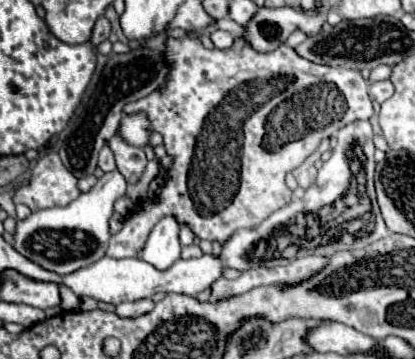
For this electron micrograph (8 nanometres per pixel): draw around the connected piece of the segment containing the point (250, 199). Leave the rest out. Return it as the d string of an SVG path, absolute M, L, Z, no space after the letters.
M168 36L164 42L164 60L168 66L166 84L146 98L128 102L124 112L132 114L142 110L148 114L152 130L164 136L166 152L174 156L174 164L168 170L162 194L156 200L144 202L140 210L130 212L122 230L110 238L106 254L114 258L138 256L150 230L158 218L166 214L174 214L180 224L188 224L198 238L220 244L236 230L258 228L264 218L290 202L292 190L284 182L286 172L300 166L338 126L342 128L356 120L370 120L374 114L368 82L358 70L314 64L298 56L286 44L278 46L274 52L256 52L250 42L240 36L226 50L210 50L204 48L198 38Z

